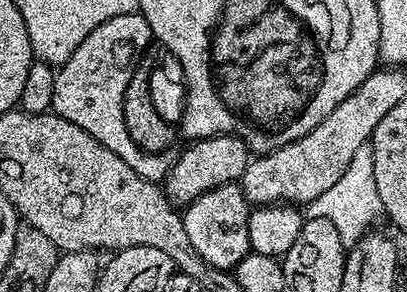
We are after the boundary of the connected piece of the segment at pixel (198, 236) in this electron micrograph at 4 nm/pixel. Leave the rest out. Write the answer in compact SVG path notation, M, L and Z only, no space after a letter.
M238 182L216 186L185 205L182 212L184 230L188 230L188 239L196 246L196 254L213 268L233 269L251 251L248 238L251 211L252 205Z

